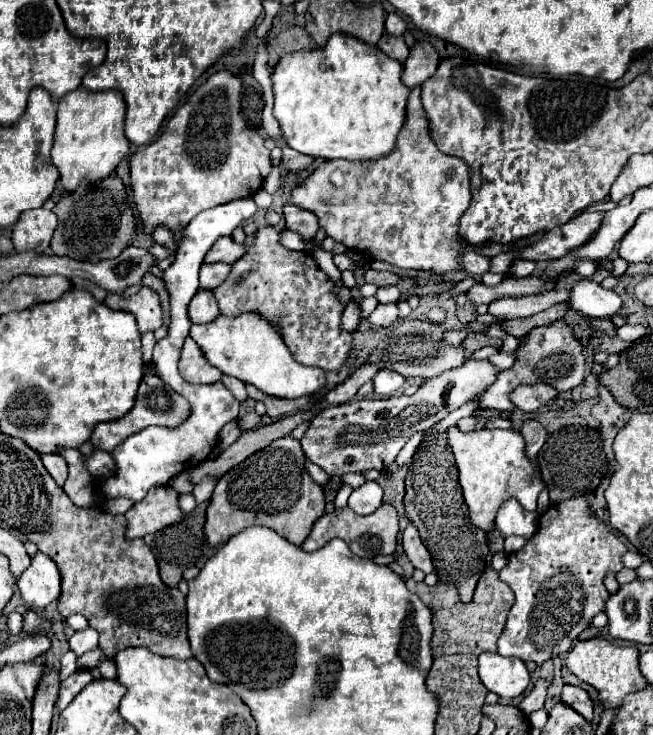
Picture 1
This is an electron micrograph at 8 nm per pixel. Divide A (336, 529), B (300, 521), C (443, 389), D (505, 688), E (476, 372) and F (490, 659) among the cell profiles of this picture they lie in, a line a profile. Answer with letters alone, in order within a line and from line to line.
A
B
C E
D F

